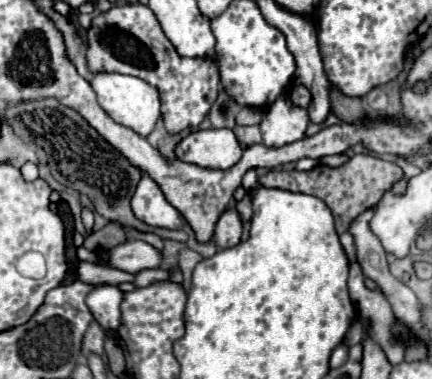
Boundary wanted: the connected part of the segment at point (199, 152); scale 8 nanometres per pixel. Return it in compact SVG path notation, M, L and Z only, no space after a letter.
M198 129L176 145L176 157L198 167L228 169L240 161L242 145L230 129Z

